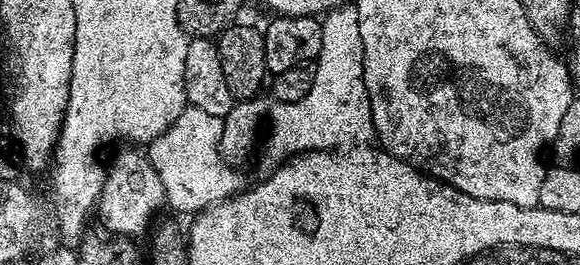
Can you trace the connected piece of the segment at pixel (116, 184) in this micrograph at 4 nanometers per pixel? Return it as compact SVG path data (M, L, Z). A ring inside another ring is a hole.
M126 149L130 151L118 151L114 155L114 160L108 163L106 167L106 185L101 195L98 196L96 204L96 215L106 222L107 232L110 233L134 233L130 231L147 230L148 224L151 224L159 214L158 210L164 207L164 198L160 179L154 174L148 166L147 156L138 149Z

